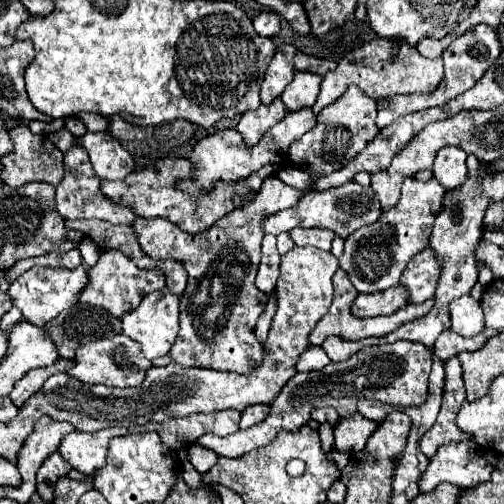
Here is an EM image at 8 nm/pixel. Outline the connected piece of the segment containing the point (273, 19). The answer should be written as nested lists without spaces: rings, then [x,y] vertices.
[[[262,11],[254,17],[254,29],[260,37],[274,37],[280,31],[280,17],[274,11]]]

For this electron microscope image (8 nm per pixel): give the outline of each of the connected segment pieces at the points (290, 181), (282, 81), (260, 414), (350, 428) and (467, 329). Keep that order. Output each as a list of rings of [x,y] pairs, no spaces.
[[[289,166],[281,169],[277,174],[277,177],[295,189],[306,189],[312,187],[310,175],[296,167]]]
[[[282,45],[276,49],[276,53],[264,73],[264,81],[262,81],[262,89],[260,89],[260,99],[264,105],[270,105],[272,99],[280,97],[282,91],[286,89],[286,85],[292,81],[294,55],[296,55],[294,45]]]
[[[250,405],[242,411],[242,421],[240,421],[240,429],[248,429],[258,425],[260,421],[264,421],[268,417],[270,407],[268,405]]]
[[[352,413],[350,417],[340,417],[338,425],[334,425],[336,451],[348,455],[358,453],[366,445],[368,437],[374,433],[376,427],[376,421],[370,421],[358,413]]]
[[[470,295],[454,299],[450,303],[450,329],[458,335],[474,337],[484,327],[484,313],[480,302]]]

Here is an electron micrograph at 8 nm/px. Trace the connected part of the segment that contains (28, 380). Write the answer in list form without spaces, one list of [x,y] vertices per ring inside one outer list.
[[[58,359],[54,365],[46,367],[46,369],[32,369],[30,373],[26,373],[16,385],[14,385],[14,391],[10,393],[10,399],[14,401],[16,407],[22,407],[34,393],[38,393],[38,389],[42,389],[44,381],[58,373],[58,371],[68,371],[70,367],[74,365],[74,361],[70,359]]]

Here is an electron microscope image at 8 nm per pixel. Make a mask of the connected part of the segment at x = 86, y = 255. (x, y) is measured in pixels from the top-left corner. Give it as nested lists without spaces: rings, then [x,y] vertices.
[[[84,237],[82,243],[78,245],[78,249],[80,249],[80,255],[82,255],[82,263],[84,263],[84,267],[86,267],[86,269],[94,267],[96,261],[98,261],[98,257],[100,257],[100,249],[98,249],[98,245],[92,243],[88,237]]]

